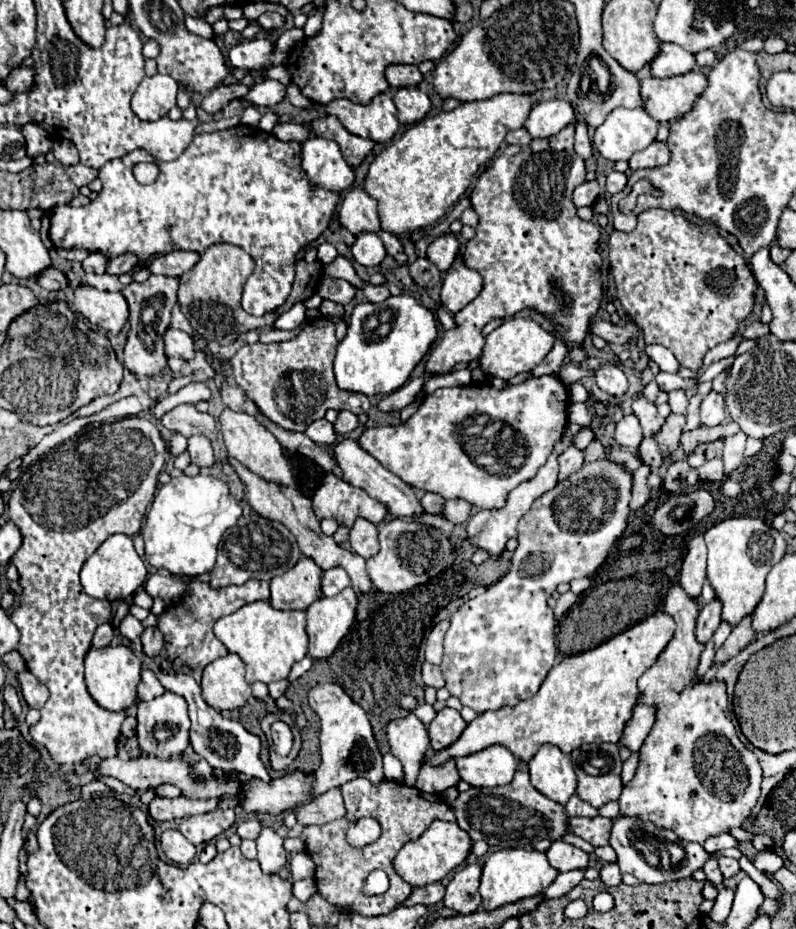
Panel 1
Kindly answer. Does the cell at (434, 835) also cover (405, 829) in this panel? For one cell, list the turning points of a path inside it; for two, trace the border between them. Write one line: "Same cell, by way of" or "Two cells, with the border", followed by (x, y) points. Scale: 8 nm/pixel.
Two cells, with the border (412, 889), (412, 886), (407, 884), (395, 872), (392, 863), (393, 858), (407, 842), (419, 838), (435, 820), (456, 823)

